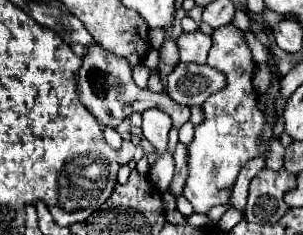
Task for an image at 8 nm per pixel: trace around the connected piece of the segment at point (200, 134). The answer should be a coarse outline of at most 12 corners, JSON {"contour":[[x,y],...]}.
{"contour":[[234,25],[212,35],[208,65],[226,87],[204,101],[188,145],[194,213],[230,203],[260,153],[266,113],[256,63]]}

